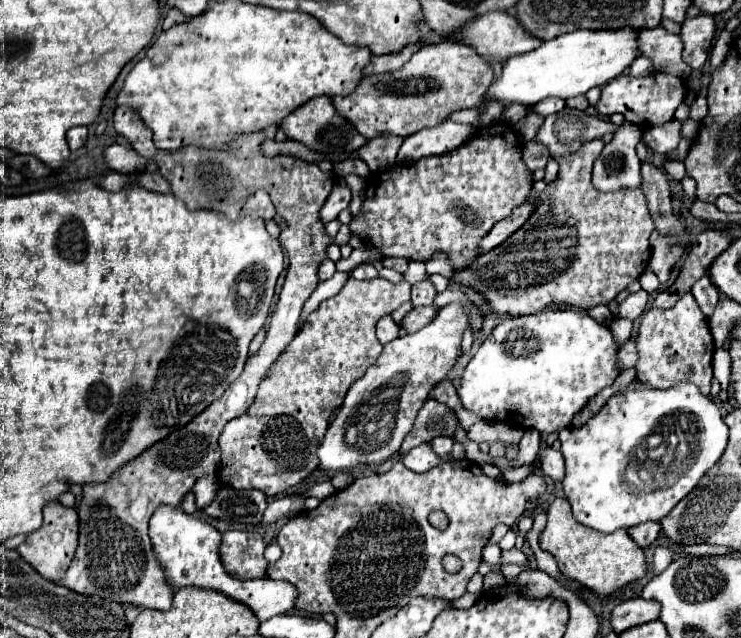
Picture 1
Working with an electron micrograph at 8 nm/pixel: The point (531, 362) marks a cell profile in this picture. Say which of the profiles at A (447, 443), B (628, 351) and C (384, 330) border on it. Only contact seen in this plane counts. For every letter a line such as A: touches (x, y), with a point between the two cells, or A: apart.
A: apart
B: touches (615, 360)
C: apart

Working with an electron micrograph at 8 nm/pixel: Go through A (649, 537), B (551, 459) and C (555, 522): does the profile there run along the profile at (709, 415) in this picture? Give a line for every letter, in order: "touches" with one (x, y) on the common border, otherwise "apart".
A: touches (642, 523)
B: touches (564, 464)
C: touches (586, 525)

